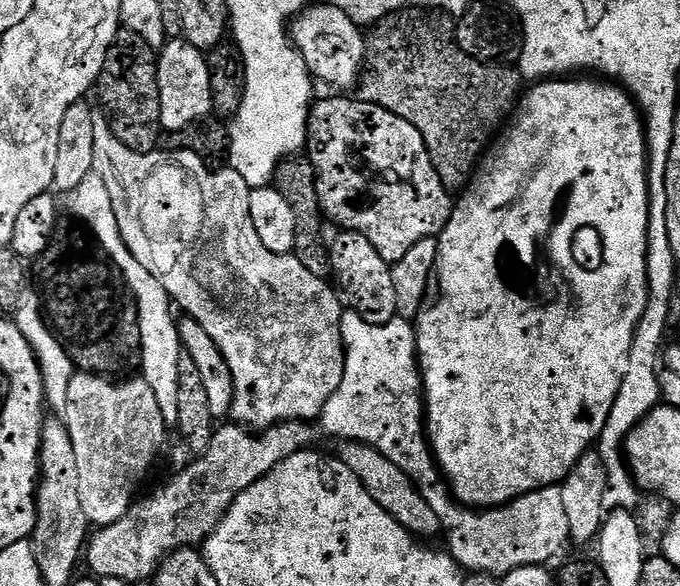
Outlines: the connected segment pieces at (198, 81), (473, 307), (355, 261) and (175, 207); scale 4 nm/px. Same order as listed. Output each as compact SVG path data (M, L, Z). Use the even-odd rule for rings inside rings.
M172 38L159 49L156 62L160 91L160 127L169 133L181 132L186 126L197 124L212 112L210 70L205 53L183 38Z
M548 78L529 88L532 89L529 92L527 89L521 95L518 107L506 131L487 149L486 155L481 159L472 177L471 184L463 189L459 197L461 200L455 201L450 222L438 237L440 252L436 255L434 276L438 284L440 280L440 297L437 298L433 308L428 306L421 311L418 323L415 325L416 354L419 359L420 374L423 377L423 400L426 405L426 429L428 428L429 436L427 439L430 441L431 451L436 457L441 473L446 477L446 483L452 495L461 504L472 509L501 508L520 496L552 485L559 485L570 474L570 470L574 470L578 458L582 458L582 454L589 451L599 441L602 430L606 426L606 418L610 418L614 398L618 398L618 386L626 374L626 362L630 358L630 346L634 342L636 326L640 323L642 314L648 305L648 146L644 122L636 101L620 87L619 83L609 82L604 78Z
M357 232L335 233L336 241L330 244L330 268L336 272L335 283L342 289L343 295L352 299L351 307L358 315L368 323L384 324L396 318L398 310L398 294L394 290L394 278L392 277L392 265L387 264L378 254L374 242Z
M107 115L94 118L92 170L106 182L118 230L132 257L162 282L175 307L197 320L226 358L232 375L231 419L249 430L275 428L285 420L315 421L343 378L342 306L337 289L325 277L310 274L294 254L279 256L262 246L250 218L252 189L242 174L225 170L215 176L198 154L172 152L130 150L112 133Z

